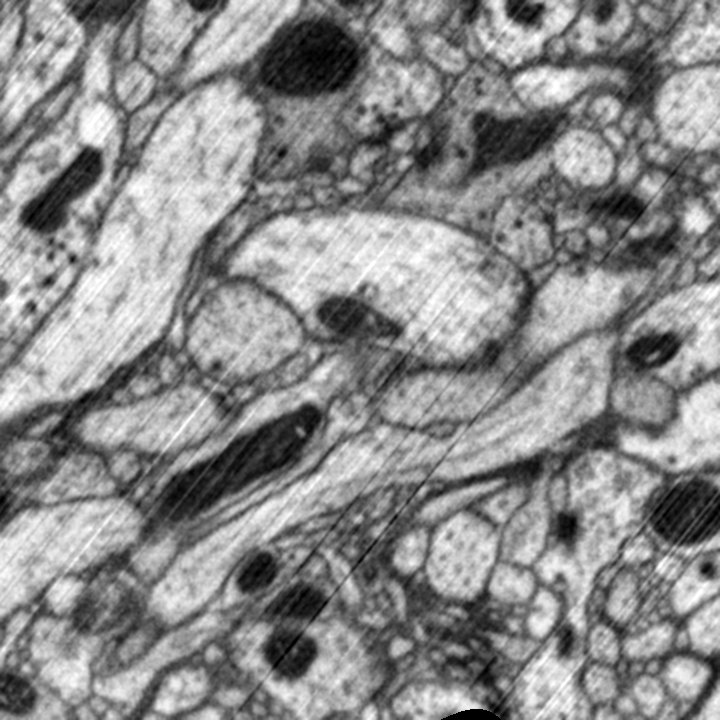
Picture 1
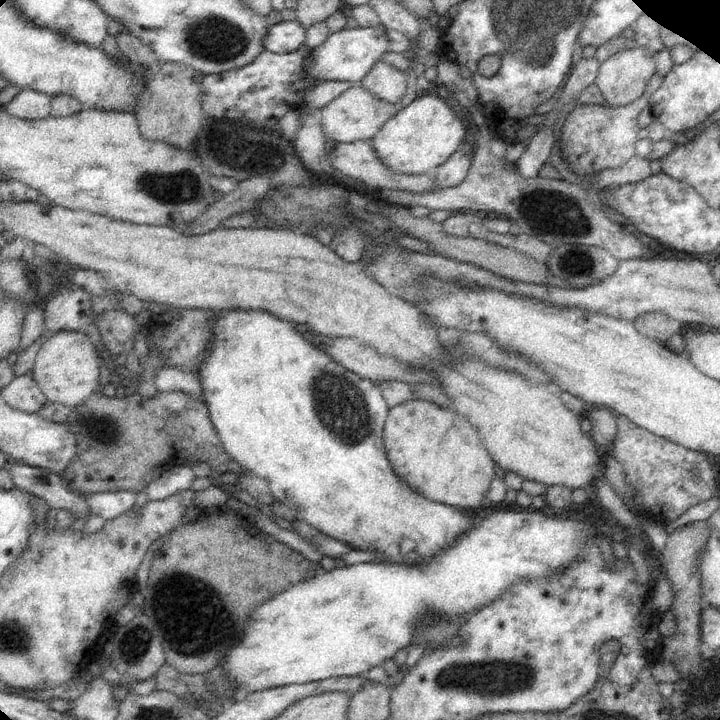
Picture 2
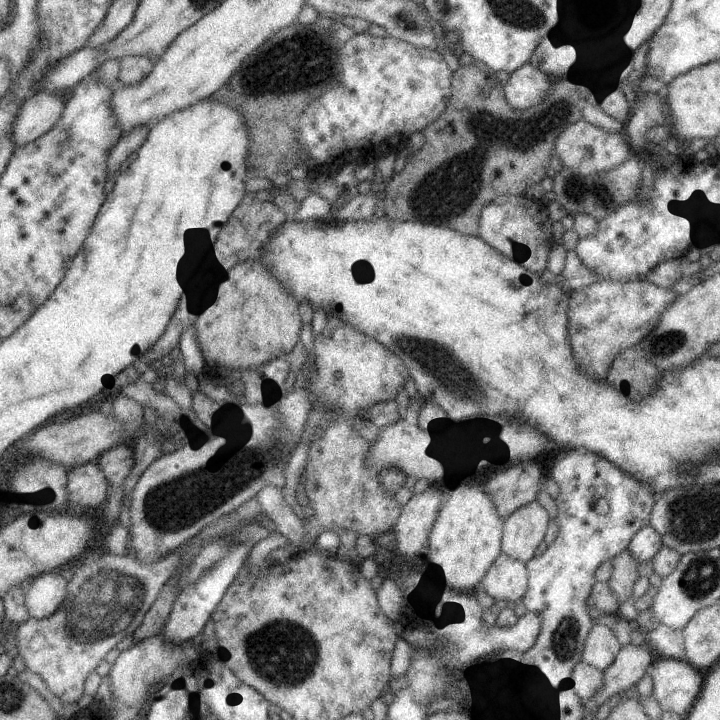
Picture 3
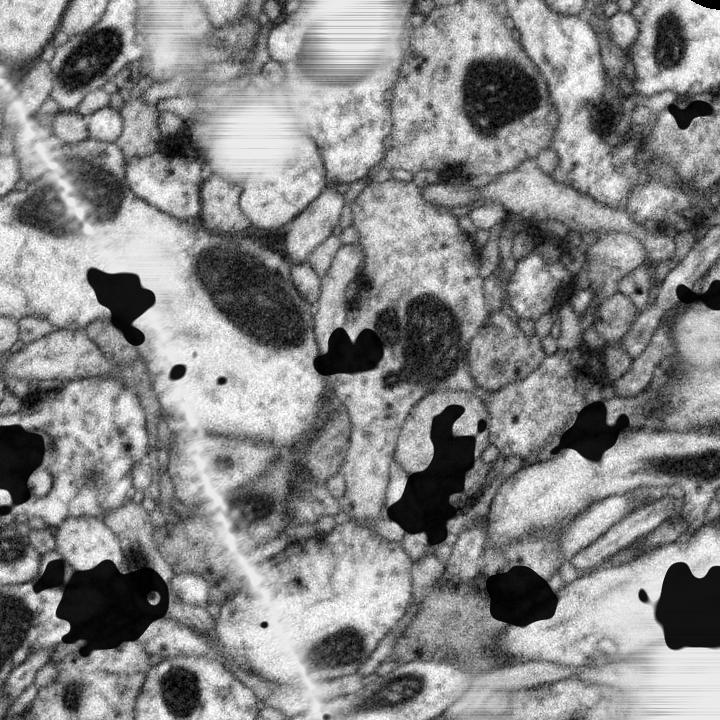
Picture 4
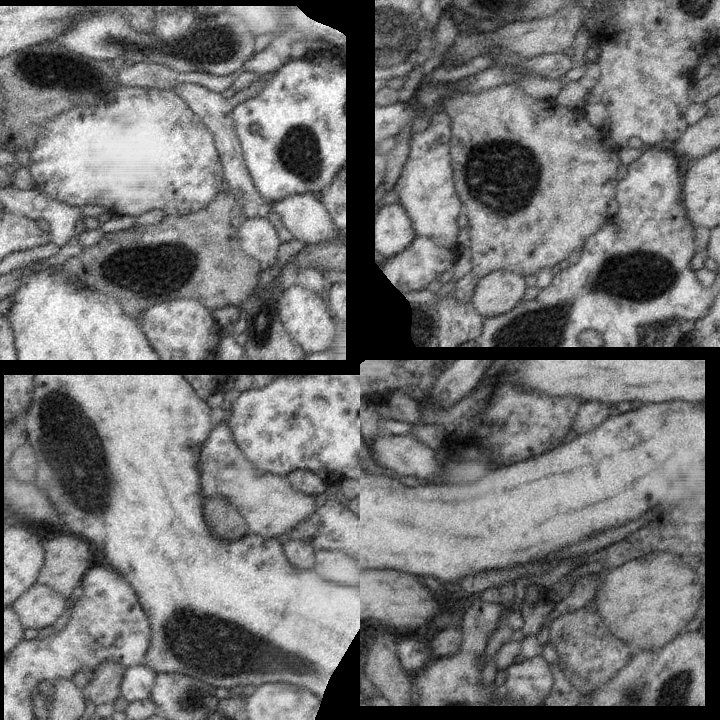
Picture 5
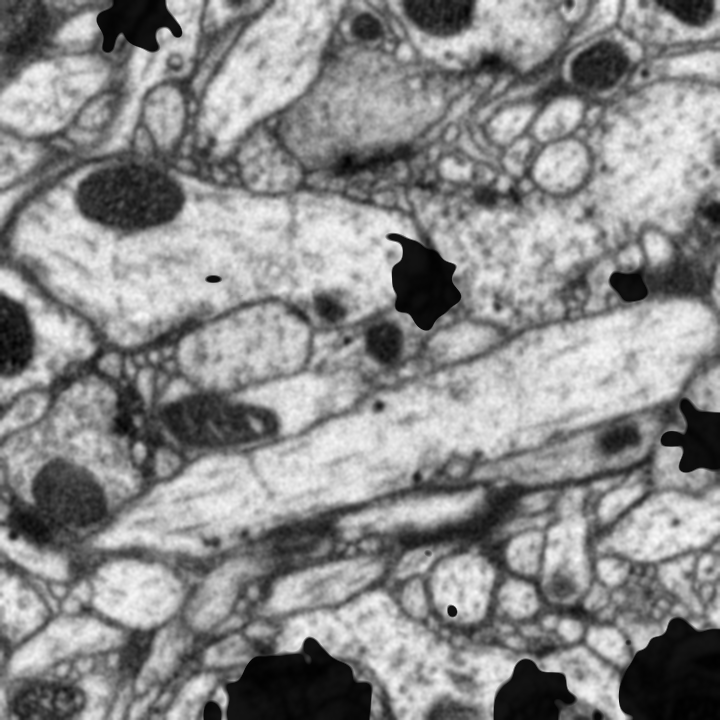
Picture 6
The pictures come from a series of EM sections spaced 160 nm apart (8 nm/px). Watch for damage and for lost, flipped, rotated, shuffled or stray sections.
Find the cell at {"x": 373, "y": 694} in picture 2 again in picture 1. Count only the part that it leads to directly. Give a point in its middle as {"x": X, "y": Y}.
{"x": 133, "y": 84}

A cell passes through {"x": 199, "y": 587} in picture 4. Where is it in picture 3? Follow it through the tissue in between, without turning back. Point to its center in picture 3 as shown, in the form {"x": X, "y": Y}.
{"x": 527, "y": 86}

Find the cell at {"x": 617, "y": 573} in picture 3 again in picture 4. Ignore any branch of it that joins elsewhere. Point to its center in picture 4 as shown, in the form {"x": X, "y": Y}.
{"x": 139, "y": 136}

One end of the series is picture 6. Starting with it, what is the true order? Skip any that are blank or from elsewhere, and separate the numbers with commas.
6, 2, 1, 3, 5, 4

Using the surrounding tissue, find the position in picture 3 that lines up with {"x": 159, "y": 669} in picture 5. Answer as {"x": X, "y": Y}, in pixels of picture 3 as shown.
{"x": 656, "y": 512}

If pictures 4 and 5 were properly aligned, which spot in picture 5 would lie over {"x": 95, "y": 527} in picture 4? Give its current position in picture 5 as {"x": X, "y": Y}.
{"x": 295, "y": 327}

